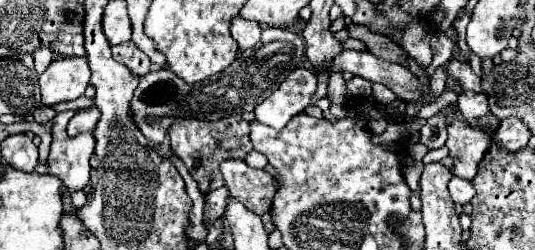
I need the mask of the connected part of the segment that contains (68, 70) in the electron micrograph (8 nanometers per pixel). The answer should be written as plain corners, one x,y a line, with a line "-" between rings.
62,57
48,65
40,75
42,103
54,105
60,101
72,101
84,95
90,81
90,69
86,57

